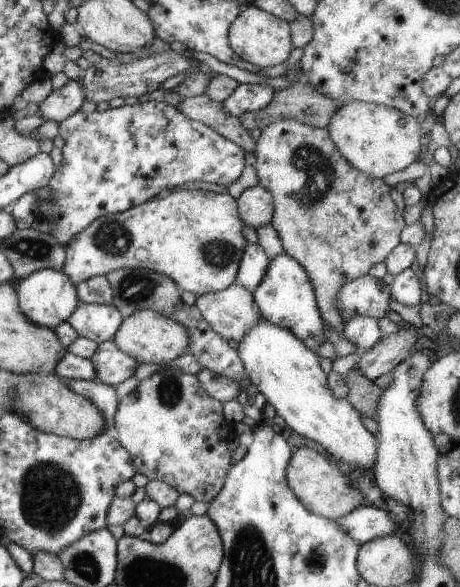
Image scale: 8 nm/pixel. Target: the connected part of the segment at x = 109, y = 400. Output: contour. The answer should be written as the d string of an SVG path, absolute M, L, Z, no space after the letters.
M62 378L62 381L75 393L94 403L104 413L108 425L107 431L113 433L114 415L119 405L115 393L116 387L88 380Z

